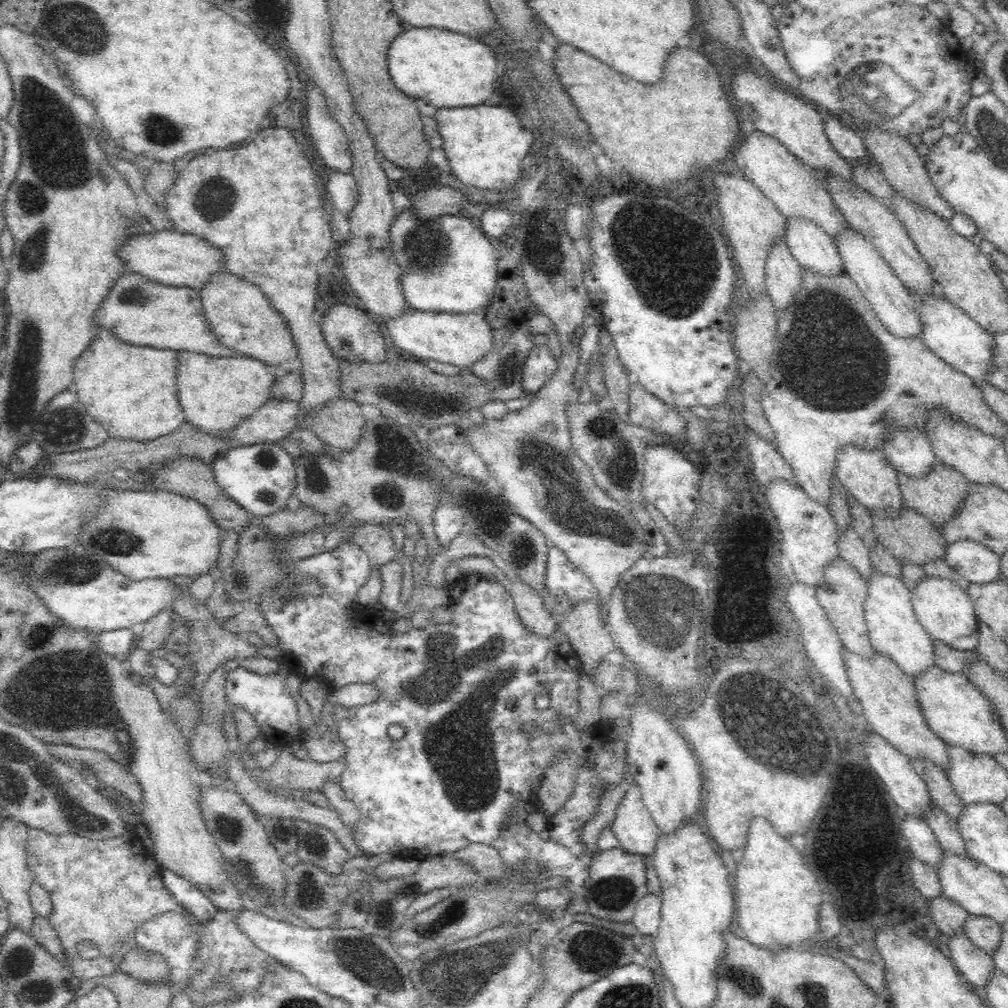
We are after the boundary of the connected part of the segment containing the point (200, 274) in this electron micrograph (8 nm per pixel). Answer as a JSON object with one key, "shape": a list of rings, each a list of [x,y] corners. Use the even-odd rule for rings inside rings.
{"shape":[[[160,230],[154,236],[148,232],[128,238],[128,242],[116,254],[122,260],[122,270],[126,274],[142,274],[144,278],[166,286],[190,286],[198,290],[208,282],[208,278],[212,278],[212,274],[228,272],[224,250],[210,246],[204,238],[180,234],[176,230]]]}

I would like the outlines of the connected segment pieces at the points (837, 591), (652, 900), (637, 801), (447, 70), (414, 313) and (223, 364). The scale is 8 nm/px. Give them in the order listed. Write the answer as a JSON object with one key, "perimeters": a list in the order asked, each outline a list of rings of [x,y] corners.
{"perimeters":[[[[838,558],[836,562],[832,562],[826,568],[826,578],[824,582],[820,582],[820,586],[816,586],[816,600],[820,602],[820,606],[826,610],[828,618],[832,620],[834,628],[838,630],[838,636],[842,638],[842,642],[846,644],[848,650],[852,650],[854,654],[858,654],[860,658],[872,658],[876,654],[876,646],[870,642],[868,636],[868,626],[866,626],[866,618],[864,618],[864,602],[868,598],[868,580],[864,580],[856,568],[852,568],[848,562],[844,562],[842,558]]],[[[646,894],[646,898],[636,904],[632,916],[632,924],[638,936],[640,938],[656,936],[660,930],[660,922],[662,922],[662,900],[656,898],[654,894]]],[[[630,782],[624,800],[616,808],[612,830],[614,836],[620,840],[620,848],[642,856],[654,852],[658,840],[658,826],[648,806],[644,804],[638,784]]],[[[408,26],[388,48],[388,72],[396,88],[410,98],[422,98],[436,108],[480,106],[486,104],[486,100],[500,96],[502,82],[496,72],[498,64],[498,56],[486,42],[434,26]]],[[[408,306],[400,318],[388,318],[386,328],[396,344],[396,350],[412,352],[416,358],[422,360],[436,360],[442,364],[454,364],[468,370],[474,362],[480,362],[492,346],[492,324],[486,316],[474,314],[442,314],[442,312],[424,312],[418,308]]],[[[180,350],[176,366],[176,390],[178,402],[186,414],[186,420],[204,432],[232,434],[242,422],[250,420],[256,410],[266,406],[272,398],[270,390],[278,378],[266,362],[248,356],[208,356],[198,352]]]]}

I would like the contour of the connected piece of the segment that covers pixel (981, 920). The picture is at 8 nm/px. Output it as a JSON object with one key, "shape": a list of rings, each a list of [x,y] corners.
{"shape":[[[970,916],[970,920],[966,922],[966,936],[968,936],[968,940],[974,946],[978,946],[980,950],[984,950],[988,956],[992,956],[1000,948],[1004,932],[990,918]]]}

